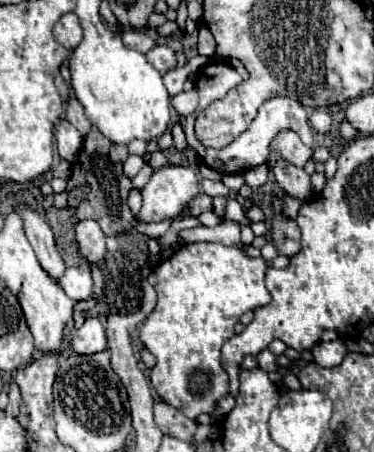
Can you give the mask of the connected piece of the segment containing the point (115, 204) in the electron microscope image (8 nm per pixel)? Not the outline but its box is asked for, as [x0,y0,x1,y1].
[76,127,136,237]

